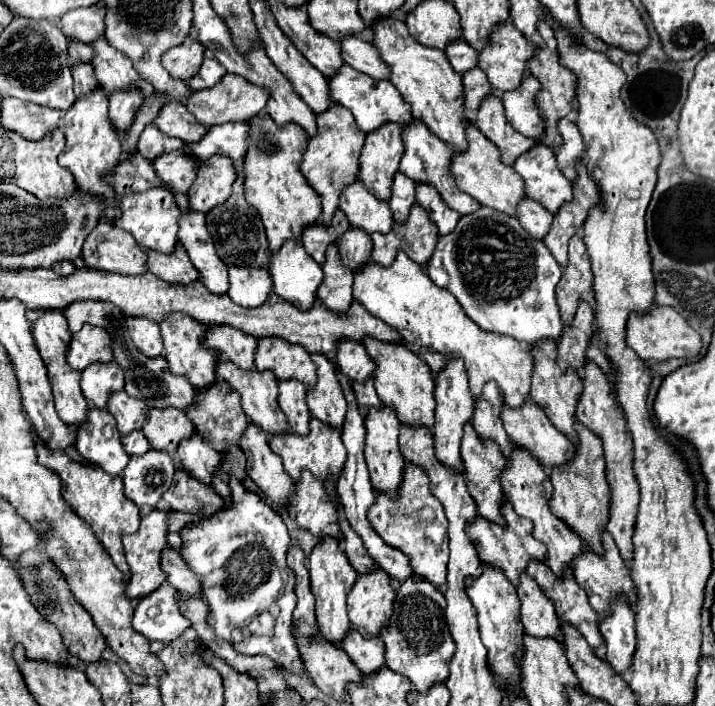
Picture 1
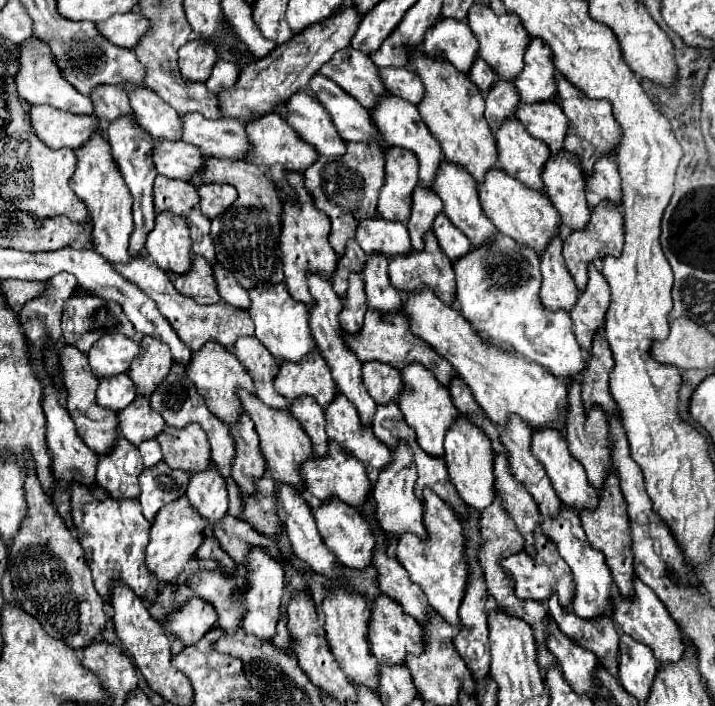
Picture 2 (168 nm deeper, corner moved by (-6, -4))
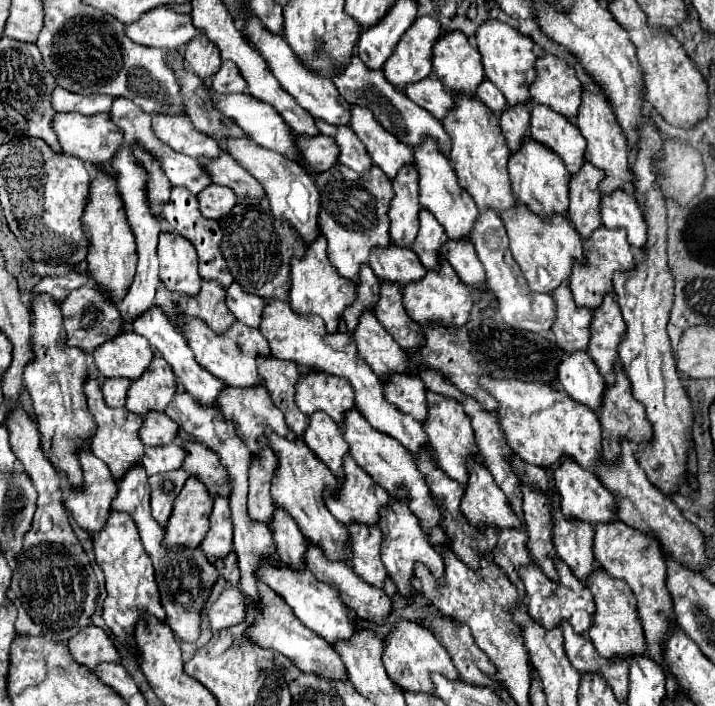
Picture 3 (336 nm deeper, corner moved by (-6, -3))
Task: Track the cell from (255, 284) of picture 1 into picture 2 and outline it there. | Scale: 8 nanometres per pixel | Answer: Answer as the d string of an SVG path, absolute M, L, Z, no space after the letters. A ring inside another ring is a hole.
M274 283L270 287L252 287L248 291L248 295L252 301L248 313L256 325L254 335L278 361L294 361L296 363L306 353L316 349L316 343L308 329L308 305L292 299L292 295L286 291L284 283Z

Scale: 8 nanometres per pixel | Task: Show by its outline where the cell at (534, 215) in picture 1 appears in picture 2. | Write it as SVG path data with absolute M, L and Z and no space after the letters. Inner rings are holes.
M558 235L550 239L550 247L546 247L546 251L540 255L540 265L542 265L542 277L544 277L540 299L544 307L570 311L578 299L578 289L564 265L562 239Z

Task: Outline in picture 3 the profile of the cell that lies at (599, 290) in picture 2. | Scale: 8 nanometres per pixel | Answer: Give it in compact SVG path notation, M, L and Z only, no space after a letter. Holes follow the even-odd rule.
M606 296L602 306L592 312L592 338L588 354L604 376L606 384L614 382L614 364L618 362L618 346L624 338L626 324L620 306L612 296Z

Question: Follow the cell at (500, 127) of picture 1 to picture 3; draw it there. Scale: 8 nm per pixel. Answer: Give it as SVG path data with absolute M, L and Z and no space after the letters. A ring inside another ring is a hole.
M526 140L522 144L522 148L510 156L508 172L510 172L512 190L514 190L514 196L516 196L518 204L530 206L530 210L534 214L538 214L540 218L552 218L556 214L566 216L566 212L568 212L570 172L566 170L566 166L558 158L558 154L554 154L552 150L548 150L540 142Z

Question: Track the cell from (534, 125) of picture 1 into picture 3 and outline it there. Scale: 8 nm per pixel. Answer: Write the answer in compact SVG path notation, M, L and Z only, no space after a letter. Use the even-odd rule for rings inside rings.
M536 104L530 118L530 136L554 150L564 160L568 172L576 174L582 168L586 140L582 138L580 130L562 114L550 110L548 106Z

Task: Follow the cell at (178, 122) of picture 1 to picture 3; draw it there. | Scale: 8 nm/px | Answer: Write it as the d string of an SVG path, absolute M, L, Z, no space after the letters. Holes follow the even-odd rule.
M228 138L226 146L228 146L228 154L234 156L264 186L270 202L270 210L274 216L286 218L286 222L294 226L294 230L304 238L304 242L312 242L314 236L318 238L318 234L322 234L318 224L322 198L318 188L314 186L314 180L300 164L288 162L284 156L258 146L252 138Z

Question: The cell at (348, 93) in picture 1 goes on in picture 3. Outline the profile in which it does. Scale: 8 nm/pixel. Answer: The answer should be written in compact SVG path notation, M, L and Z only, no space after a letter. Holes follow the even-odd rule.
M432 138L424 140L424 144L416 150L414 158L416 158L418 172L420 172L420 204L422 204L422 208L426 208L434 214L434 218L442 224L448 238L470 240L470 232L474 230L474 224L478 218L478 208L476 208L474 200L470 198L470 194L466 194L458 186L450 160L444 154L440 154L438 144Z

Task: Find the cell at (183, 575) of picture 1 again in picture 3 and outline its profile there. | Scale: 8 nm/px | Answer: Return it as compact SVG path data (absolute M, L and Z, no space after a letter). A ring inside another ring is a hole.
M260 582L260 592L262 592L262 604L266 610L258 612L258 608L254 608L256 622L248 630L248 636L254 642L258 642L258 646L276 650L276 652L288 656L290 660L294 660L302 672L318 674L320 678L326 678L330 682L346 682L348 680L346 668L342 666L342 658L338 658L334 644L326 642L322 636L314 634L298 618L294 618L294 612L290 610L290 606L286 606L286 602L282 602L282 598L278 594L274 594L274 590L270 590L270 586L266 586L264 582Z

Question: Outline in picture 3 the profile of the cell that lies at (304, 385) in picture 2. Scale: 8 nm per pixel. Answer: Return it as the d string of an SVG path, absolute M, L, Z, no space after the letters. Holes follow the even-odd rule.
M308 372L300 378L296 386L296 404L304 414L326 412L336 424L342 424L346 410L354 406L354 388L346 378L334 374Z

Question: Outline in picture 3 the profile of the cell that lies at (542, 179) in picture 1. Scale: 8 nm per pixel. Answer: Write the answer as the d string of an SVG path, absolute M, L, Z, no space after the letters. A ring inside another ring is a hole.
M584 164L578 174L570 180L570 212L568 218L576 226L582 238L590 238L590 234L602 224L598 214L602 192L598 184L602 182L604 174L592 164Z

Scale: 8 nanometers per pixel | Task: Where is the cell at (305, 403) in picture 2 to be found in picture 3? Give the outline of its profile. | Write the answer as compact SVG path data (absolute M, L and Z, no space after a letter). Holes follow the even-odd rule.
M316 412L310 416L310 428L302 440L342 480L342 458L350 452L350 446L346 446L340 426L328 414Z

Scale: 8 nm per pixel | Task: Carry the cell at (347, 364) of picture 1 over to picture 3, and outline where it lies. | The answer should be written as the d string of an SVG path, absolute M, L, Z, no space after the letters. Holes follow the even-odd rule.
M392 374L384 384L386 398L398 406L404 414L410 414L416 418L420 424L426 422L428 406L426 406L426 386L418 376L402 376L402 374Z

